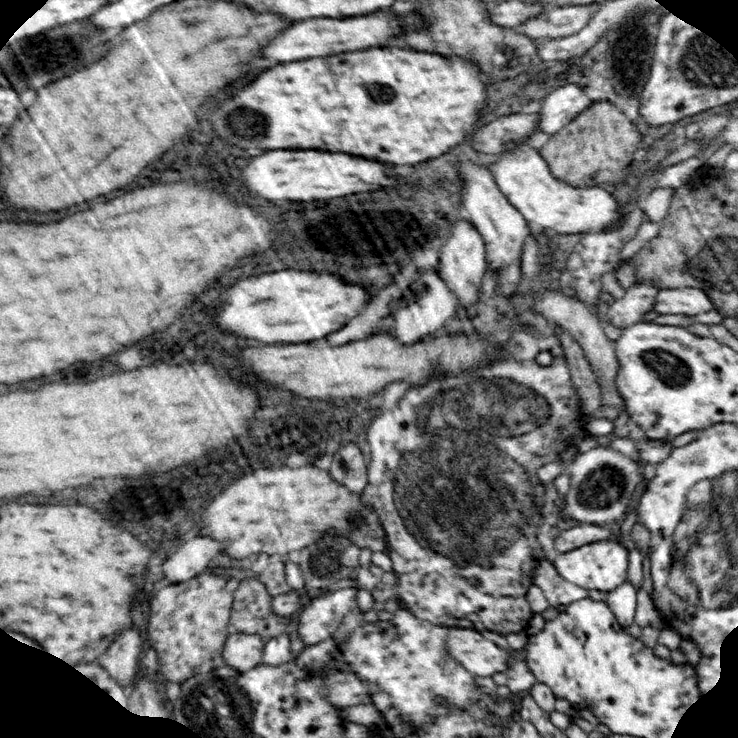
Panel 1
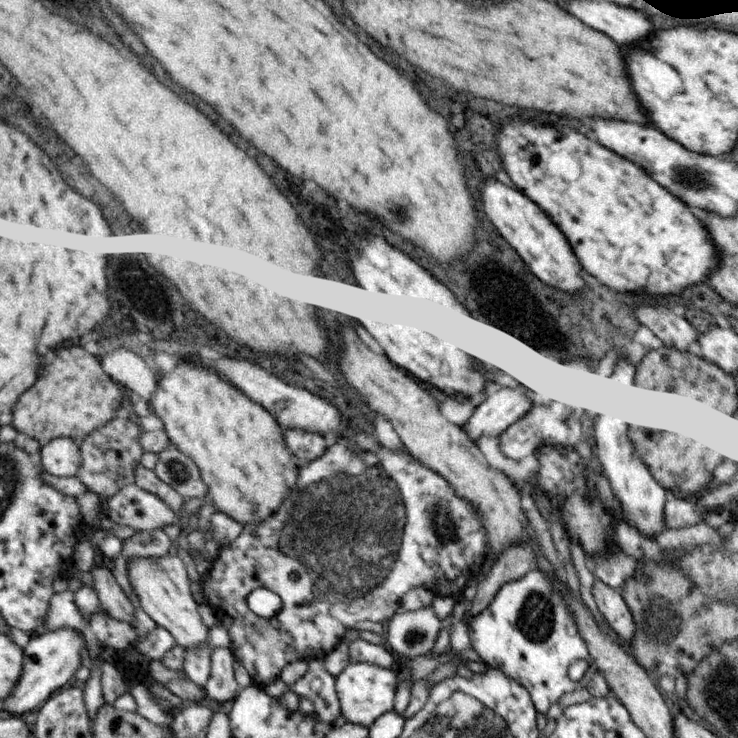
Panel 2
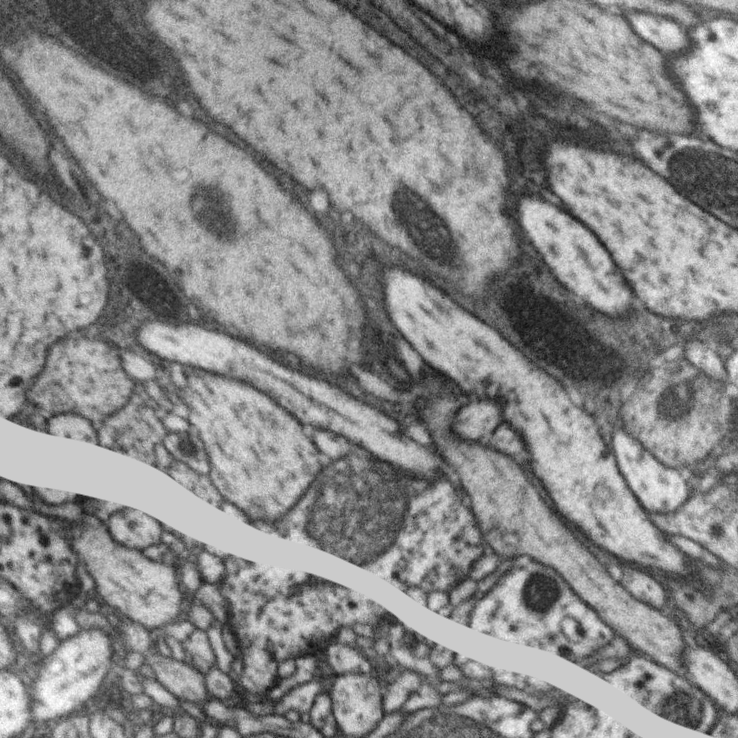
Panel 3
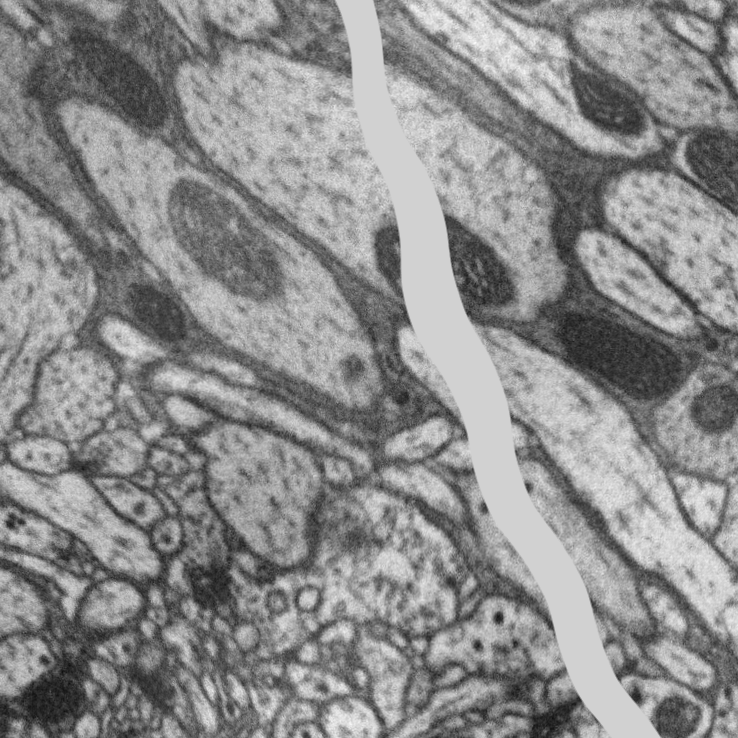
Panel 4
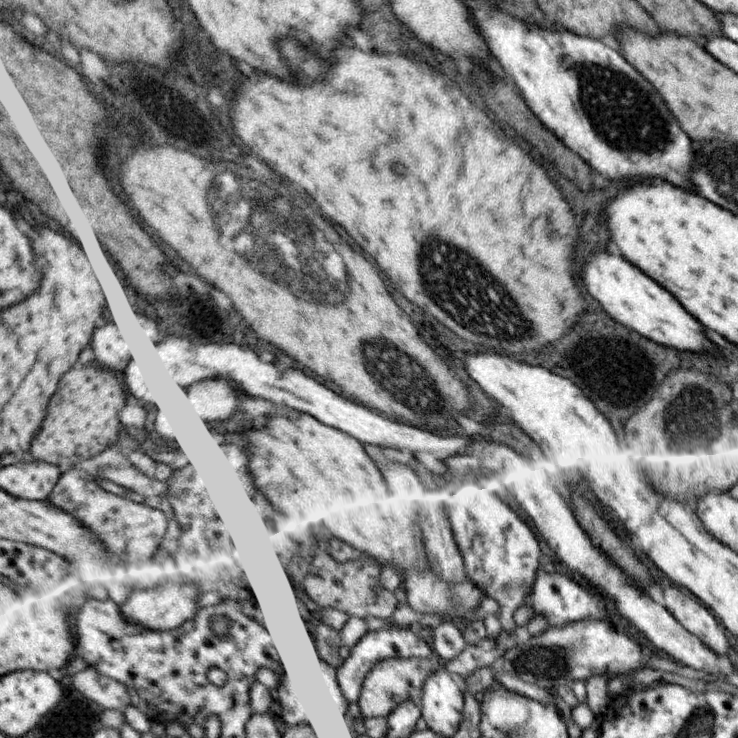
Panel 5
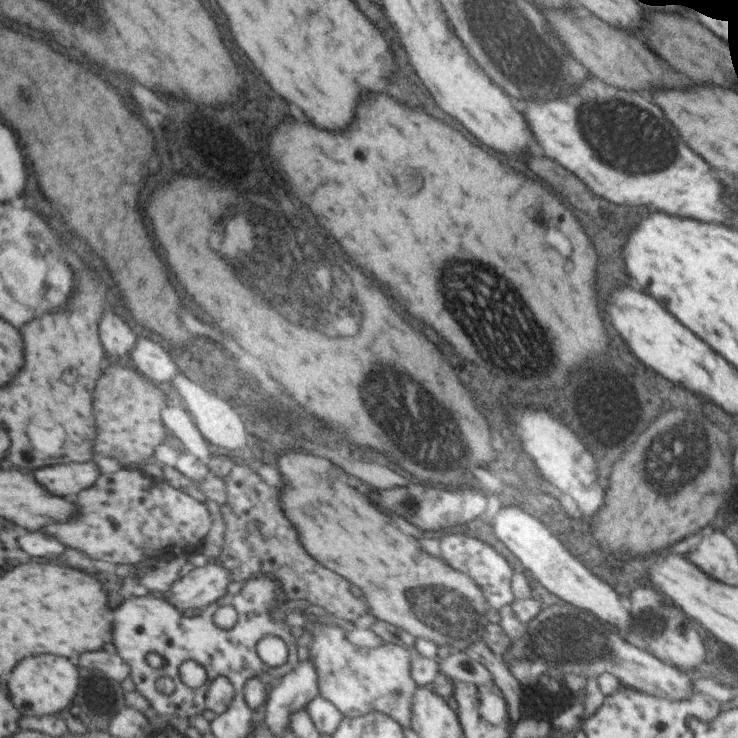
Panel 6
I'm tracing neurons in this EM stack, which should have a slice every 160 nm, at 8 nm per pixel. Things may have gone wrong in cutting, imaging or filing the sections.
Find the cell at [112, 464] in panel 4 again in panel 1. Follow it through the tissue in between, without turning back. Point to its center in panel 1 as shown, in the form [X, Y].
[253, 610]

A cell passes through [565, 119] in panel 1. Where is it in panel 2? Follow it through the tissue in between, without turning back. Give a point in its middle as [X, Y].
[723, 347]

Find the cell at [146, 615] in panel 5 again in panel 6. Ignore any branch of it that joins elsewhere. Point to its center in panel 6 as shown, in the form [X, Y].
[207, 584]

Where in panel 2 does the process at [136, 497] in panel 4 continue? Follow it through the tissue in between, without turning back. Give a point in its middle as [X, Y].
[137, 508]

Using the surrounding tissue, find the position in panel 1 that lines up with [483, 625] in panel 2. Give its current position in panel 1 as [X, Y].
[650, 420]

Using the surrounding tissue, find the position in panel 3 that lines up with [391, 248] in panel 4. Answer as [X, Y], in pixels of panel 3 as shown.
[419, 224]

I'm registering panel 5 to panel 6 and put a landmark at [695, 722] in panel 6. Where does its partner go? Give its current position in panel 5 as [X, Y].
[726, 725]

